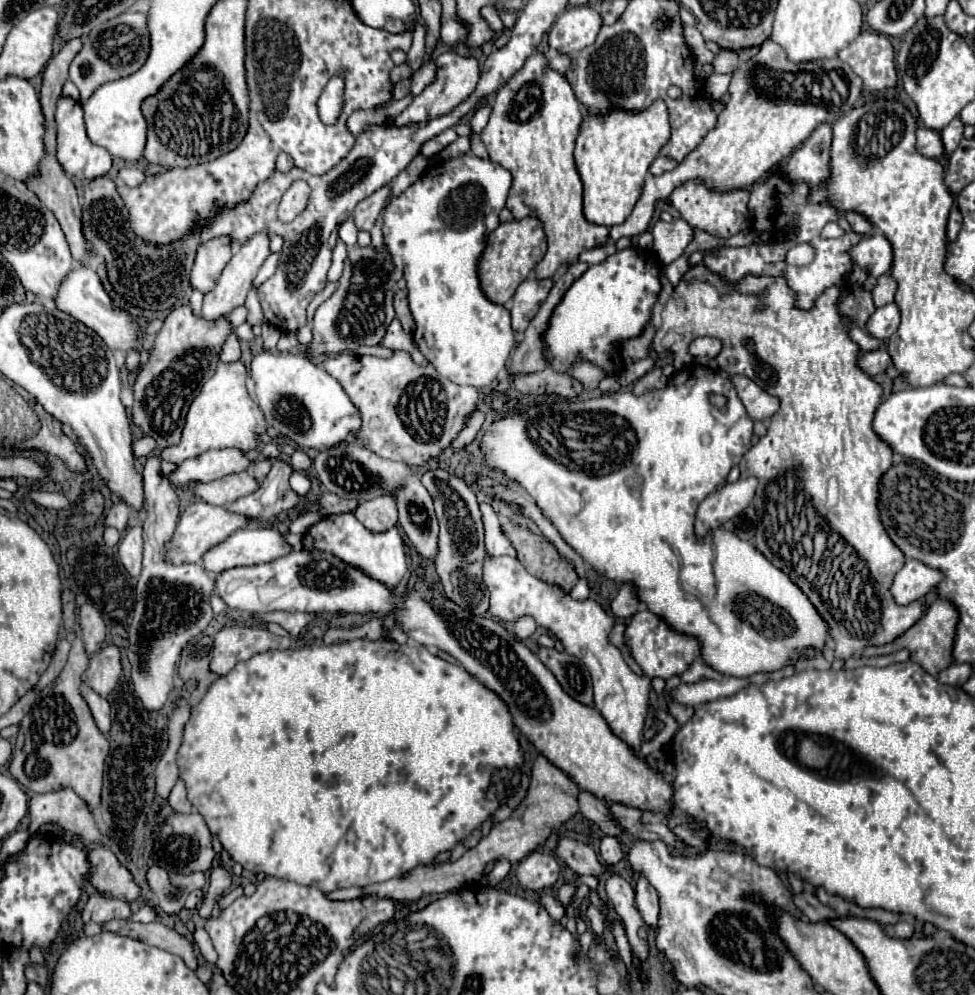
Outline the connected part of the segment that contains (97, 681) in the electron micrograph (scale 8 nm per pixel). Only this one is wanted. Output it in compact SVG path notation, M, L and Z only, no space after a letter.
M106 645L102 651L98 651L98 655L92 655L90 665L84 671L82 679L96 693L100 693L102 697L108 697L108 693L118 685L120 675L122 675L120 647L118 645Z

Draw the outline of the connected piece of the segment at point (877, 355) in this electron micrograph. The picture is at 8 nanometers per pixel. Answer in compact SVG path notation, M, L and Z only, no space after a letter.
M876 349L876 351L870 351L870 353L864 353L858 361L858 365L868 373L868 375L880 375L888 369L890 363L890 355L886 349Z

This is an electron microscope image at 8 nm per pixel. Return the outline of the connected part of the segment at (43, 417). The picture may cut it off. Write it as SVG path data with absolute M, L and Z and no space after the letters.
M38 403L34 410L40 417L41 427L33 438L24 441L25 450L42 449L48 455L58 455L66 463L68 469L84 471L84 467L86 467L84 457L76 451L76 445L72 443L72 439L68 439L62 433L62 423L58 423Z

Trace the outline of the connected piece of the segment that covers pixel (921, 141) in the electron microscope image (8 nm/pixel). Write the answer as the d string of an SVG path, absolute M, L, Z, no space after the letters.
M920 127L920 129L916 131L916 137L918 137L916 149L918 149L922 155L932 157L932 159L940 159L940 157L944 155L946 149L944 149L944 143L942 143L938 131L930 131L930 129L926 129L926 127Z

